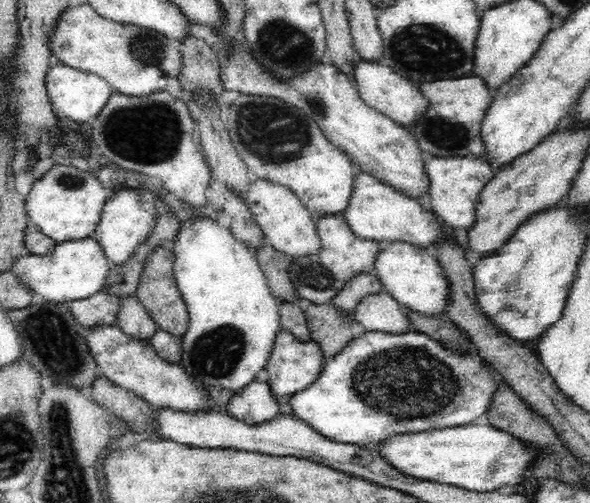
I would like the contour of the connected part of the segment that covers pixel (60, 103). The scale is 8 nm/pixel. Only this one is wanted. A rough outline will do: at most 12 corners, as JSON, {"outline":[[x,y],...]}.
{"outline":[[51,65],[47,94],[58,118],[89,122],[113,90],[97,74]]}

